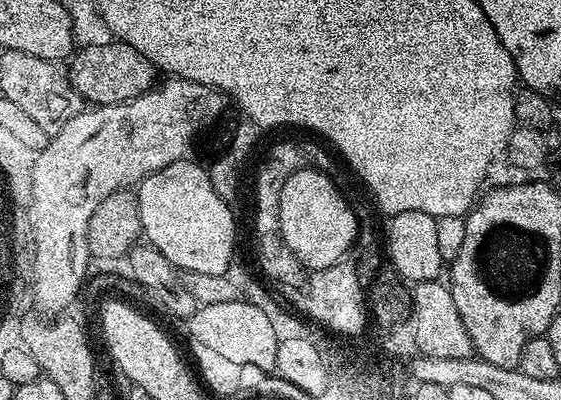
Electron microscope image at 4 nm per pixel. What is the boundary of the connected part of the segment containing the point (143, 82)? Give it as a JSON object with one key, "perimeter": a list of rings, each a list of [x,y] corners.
{"perimeter":[[[112,41],[105,45],[82,46],[72,56],[68,64],[68,76],[73,82],[73,87],[89,105],[106,107],[107,105],[119,105],[147,93],[158,82],[159,72],[157,66],[139,49],[131,49],[131,45],[120,41]]]}

